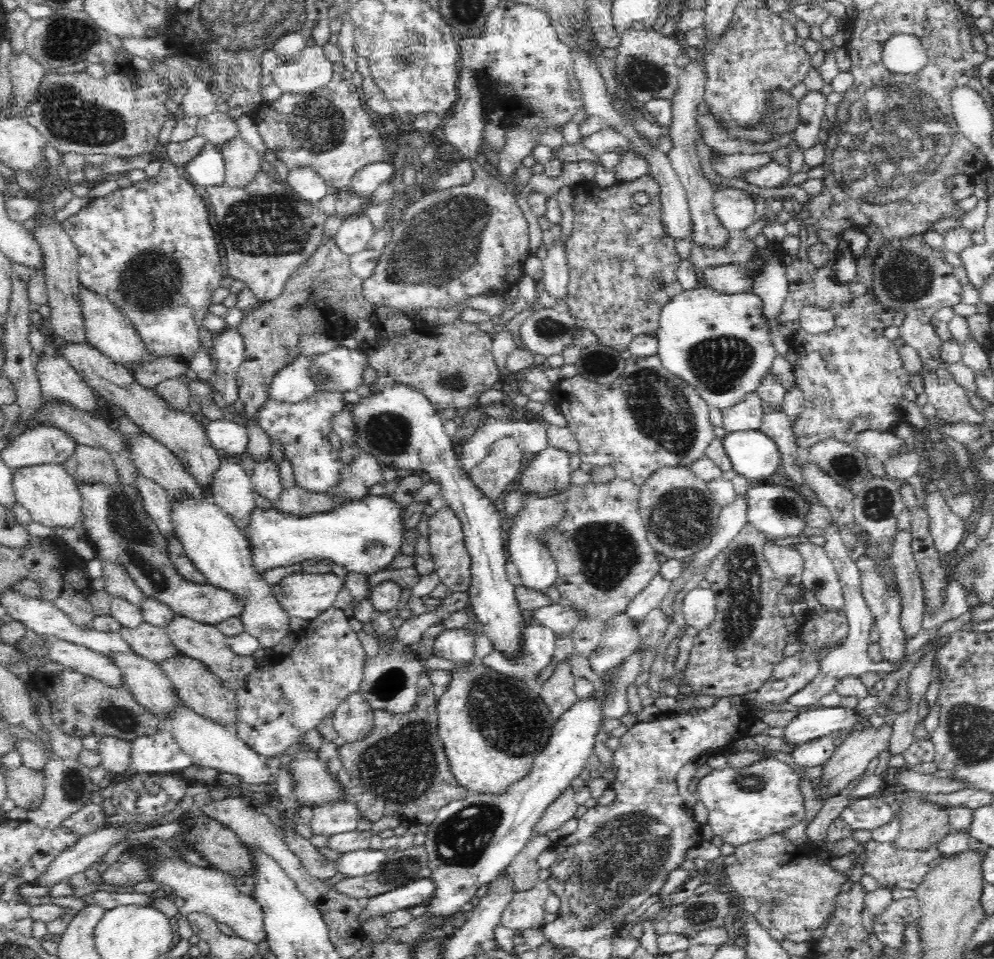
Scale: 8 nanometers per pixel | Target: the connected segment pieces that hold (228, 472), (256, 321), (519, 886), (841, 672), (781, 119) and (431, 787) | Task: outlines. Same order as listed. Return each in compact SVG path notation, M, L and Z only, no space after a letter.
M224 460L218 472L214 474L212 485L208 496L234 517L240 531L244 533L243 520L255 507L254 487L250 476L240 464Z
M324 236L323 246L291 277L280 298L244 310L244 318L237 329L245 341L246 359L238 370L237 383L239 399L245 404L244 414L250 420L254 421L258 410L264 406L266 392L276 373L297 360L300 334L323 331L338 340L349 335L356 320L372 319L374 308L361 295L363 282L351 272L349 257L338 251L335 238L327 240Z
M533 835L526 846L514 856L505 870L505 878L512 881L515 892L526 892L538 884L540 868L536 860L544 850L552 849L553 845L546 836Z
M828 521L827 523L824 523L821 528L822 532L824 532L823 549L835 566L840 579L844 601L846 601L845 614L847 621L849 622L849 634L840 646L832 649L820 660L817 676L812 682L810 682L805 688L802 688L797 694L794 694L794 696L787 701L787 703L796 706L796 708L800 710L819 706L821 698L829 694L831 691L835 691L838 681L846 676L860 677L865 672L889 673L896 671L896 666L894 666L894 664L888 664L884 658L875 661L867 655L866 650L870 644L868 642L868 634L870 628L872 628L873 618L872 612L870 612L864 595L862 594L862 583L860 580L858 565L850 560L847 548L842 540L842 533L840 533L840 528L837 524L834 521Z
M774 87L770 89L767 94L765 109L763 110L763 115L759 123L754 123L753 125L740 125L730 119L716 117L716 113L710 112L710 114L714 117L714 120L718 122L721 129L728 132L728 136L730 136L732 140L750 142L750 144L768 144L768 142L772 142L774 138L784 136L784 134L790 134L790 132L796 130L799 123L799 102L792 96L790 89Z
M424 670L417 681L417 702L414 711L394 716L384 710L374 714L374 724L370 732L362 740L339 742L338 755L342 761L342 769L334 776L335 782L343 788L340 801L355 804L360 820L377 822L384 816L392 816L409 825L430 825L436 819L439 810L445 805L462 800L469 795L467 788L460 786L450 773L446 753L442 752L444 744L438 735L438 717L436 717L436 694Z

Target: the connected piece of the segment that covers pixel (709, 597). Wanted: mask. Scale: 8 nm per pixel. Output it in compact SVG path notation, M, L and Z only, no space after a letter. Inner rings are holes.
M695 587L683 598L682 611L685 624L701 631L715 617L714 593L709 588Z

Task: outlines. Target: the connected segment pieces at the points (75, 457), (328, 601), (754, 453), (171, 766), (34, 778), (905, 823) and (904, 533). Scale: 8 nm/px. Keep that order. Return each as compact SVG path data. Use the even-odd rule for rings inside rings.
M77 445L75 451L64 460L63 467L74 477L79 488L100 484L115 486L114 484L121 482L116 463L112 460L112 455L104 448Z
M295 572L271 585L270 590L288 618L311 621L333 605L342 585L343 579L333 572Z
M761 430L729 432L722 439L735 474L750 483L764 484L778 470L777 446Z
M169 730L160 732L152 737L140 737L131 744L131 764L129 769L136 773L165 773L176 774L192 766L192 760L174 743Z
M20 766L3 772L7 784L7 798L18 808L34 810L43 799L44 779L41 771Z
M903 790L906 804L900 806L900 828L894 846L908 852L926 852L937 846L951 831L949 811L917 802L918 792Z
M912 526L899 530L895 534L895 540L891 549L889 550L891 560L894 563L895 579L900 585L900 591L902 591L902 608L899 623L904 629L904 635L906 639L910 640L914 638L916 634L922 630L921 622L923 620L924 608L924 589L922 588L922 581L920 580L920 573L918 572L918 565L912 552Z

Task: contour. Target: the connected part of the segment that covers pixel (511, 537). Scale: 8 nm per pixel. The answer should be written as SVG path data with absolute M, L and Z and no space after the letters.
M568 493L560 497L548 499L536 499L536 497L523 497L524 510L520 512L520 516L514 522L514 528L510 528L508 532L508 552L509 561L515 564L519 570L524 586L537 590L541 594L548 594L548 590L552 588L557 577L557 567L554 559L551 558L550 551L547 550L545 544L539 542L539 534L557 523L563 513L563 504L568 499Z

